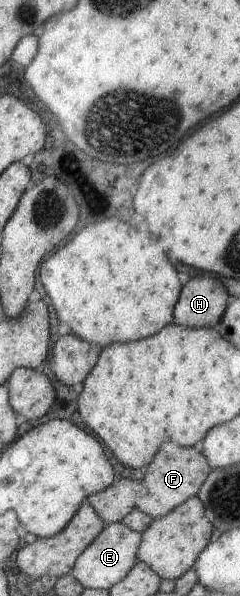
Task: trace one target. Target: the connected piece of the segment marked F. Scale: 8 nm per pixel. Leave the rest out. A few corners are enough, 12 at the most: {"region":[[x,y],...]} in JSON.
{"region":[[172,441],[144,467],[135,507],[152,520],[196,496],[205,457]]}

